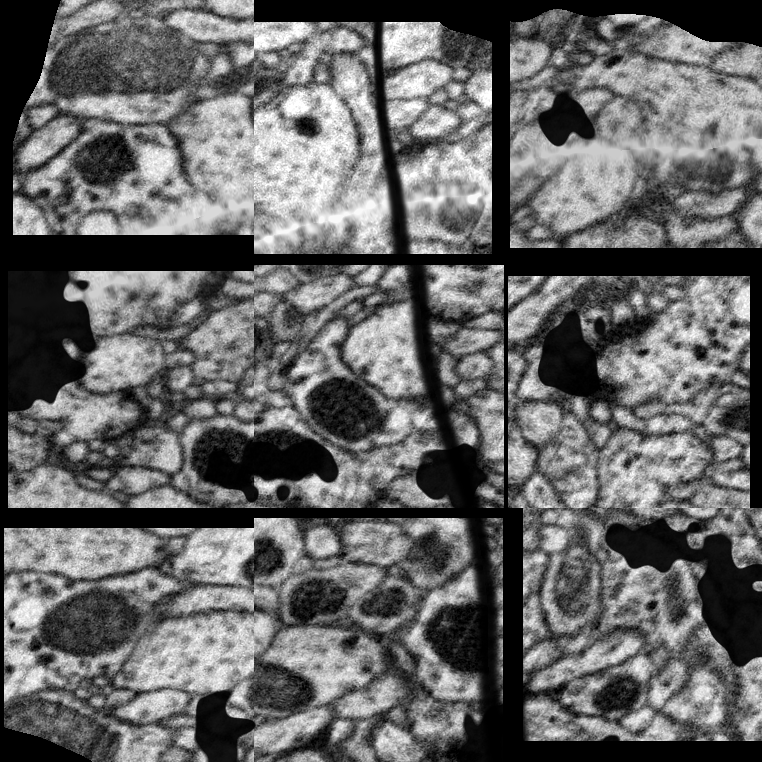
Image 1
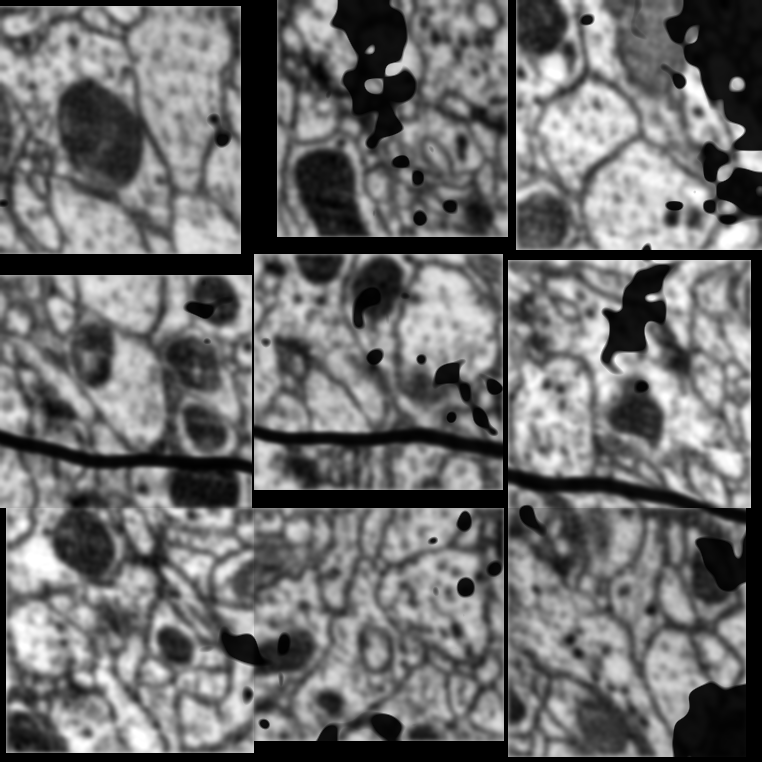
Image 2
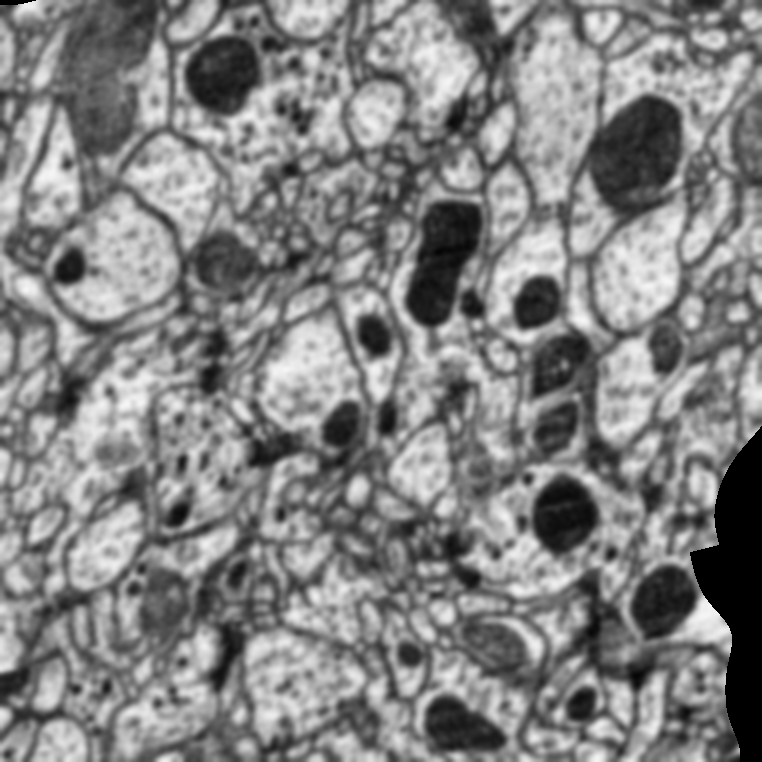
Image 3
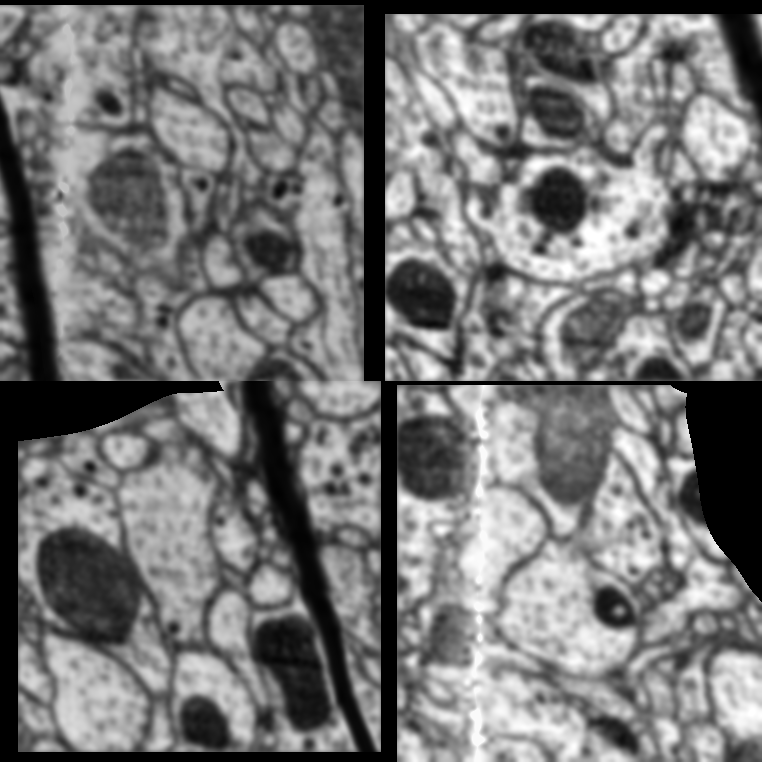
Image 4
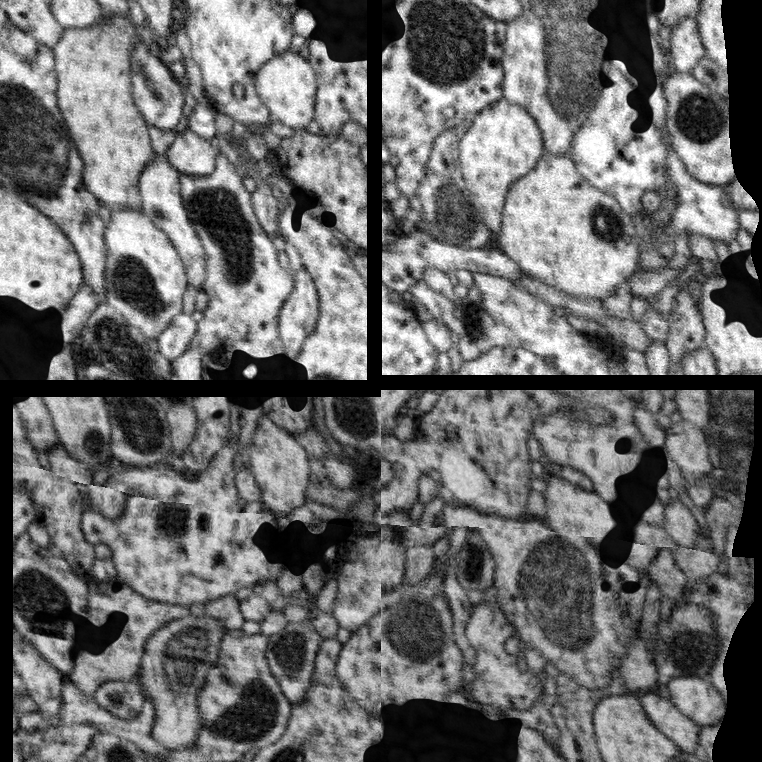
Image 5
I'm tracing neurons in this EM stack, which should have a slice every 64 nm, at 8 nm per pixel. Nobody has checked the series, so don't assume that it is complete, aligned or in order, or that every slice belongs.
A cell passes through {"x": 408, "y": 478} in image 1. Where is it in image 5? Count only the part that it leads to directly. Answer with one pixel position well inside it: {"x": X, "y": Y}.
{"x": 281, "y": 466}

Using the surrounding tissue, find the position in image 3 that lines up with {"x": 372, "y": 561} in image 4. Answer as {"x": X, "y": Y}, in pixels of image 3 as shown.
{"x": 294, "y": 189}

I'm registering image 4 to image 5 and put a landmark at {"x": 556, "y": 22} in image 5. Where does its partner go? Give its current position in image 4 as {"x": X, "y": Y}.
{"x": 550, "y": 410}

